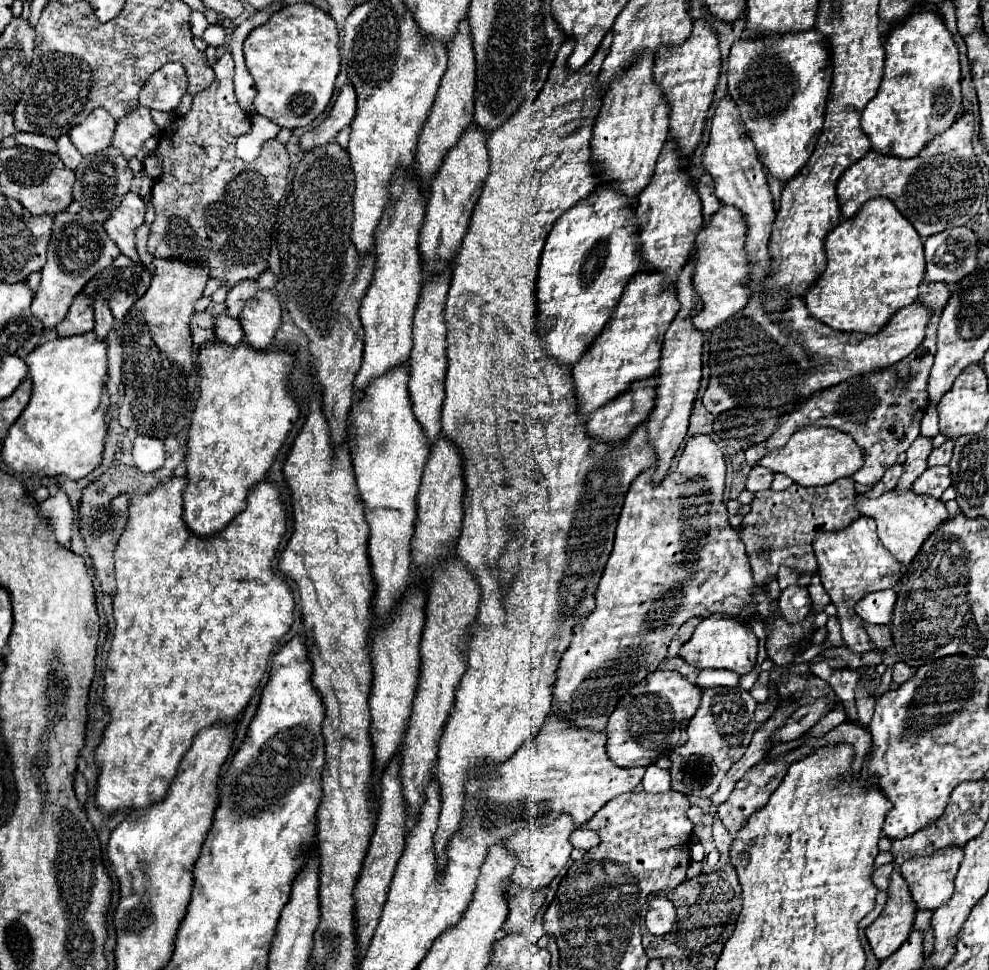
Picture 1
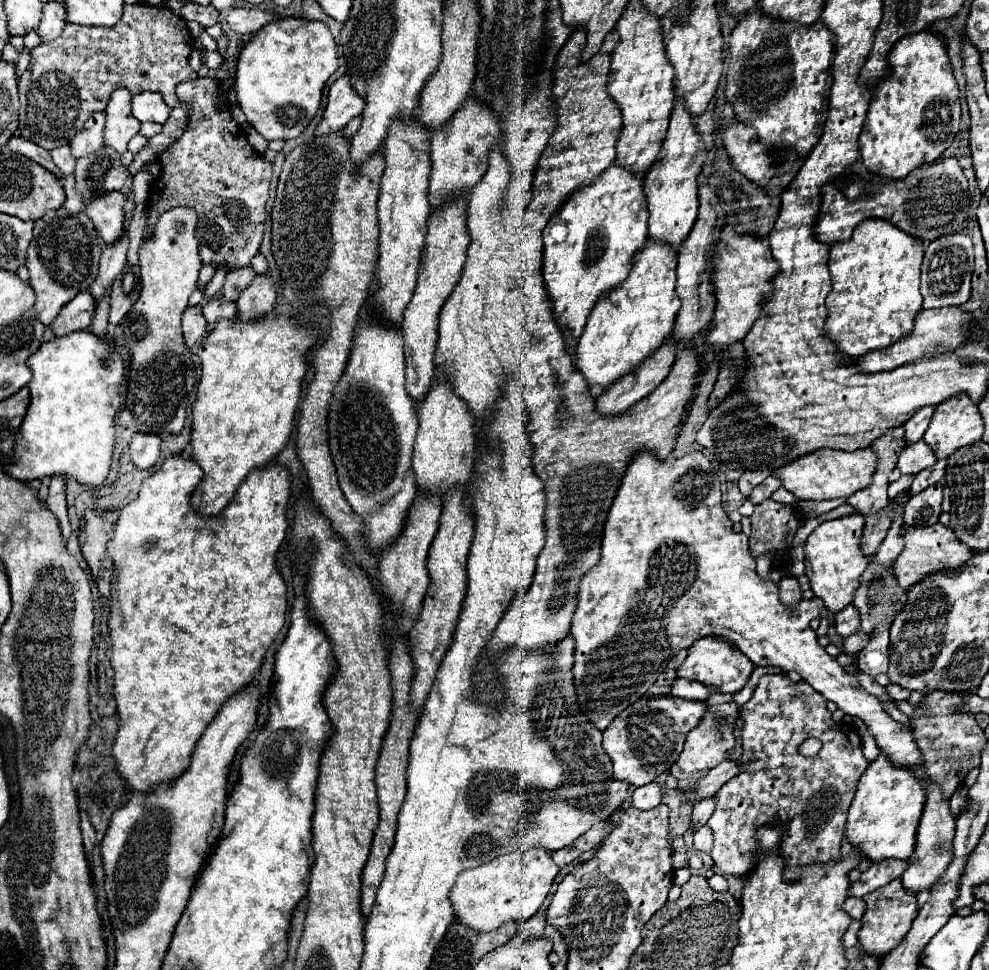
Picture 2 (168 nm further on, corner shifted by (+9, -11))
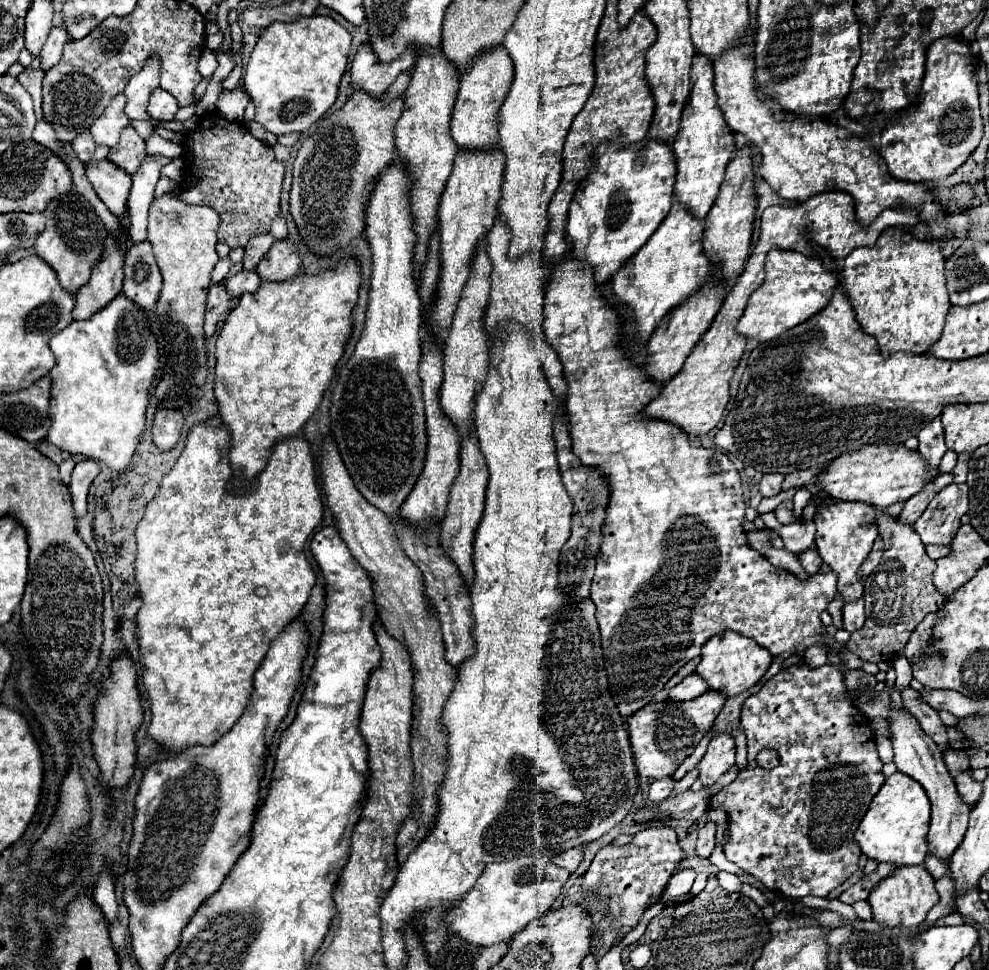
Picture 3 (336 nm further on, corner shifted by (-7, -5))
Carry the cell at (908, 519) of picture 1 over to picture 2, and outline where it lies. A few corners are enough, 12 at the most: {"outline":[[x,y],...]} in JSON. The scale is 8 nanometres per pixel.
{"outline":[[940,521],[902,527],[894,577],[906,589],[936,569],[956,569],[970,547]]}

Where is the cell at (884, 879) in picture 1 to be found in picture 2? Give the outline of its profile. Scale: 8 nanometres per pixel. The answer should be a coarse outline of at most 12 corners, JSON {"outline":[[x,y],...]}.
{"outline":[[848,897],[844,911],[852,919],[862,919],[864,899]]}

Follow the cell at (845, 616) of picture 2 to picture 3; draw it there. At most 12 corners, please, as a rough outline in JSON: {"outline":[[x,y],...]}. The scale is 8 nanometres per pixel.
{"outline":[[864,601],[844,603],[842,623],[846,631],[864,625]]}

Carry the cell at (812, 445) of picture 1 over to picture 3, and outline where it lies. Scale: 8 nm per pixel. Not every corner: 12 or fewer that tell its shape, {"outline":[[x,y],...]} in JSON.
{"outline":[[868,445],[816,473],[840,501],[878,509],[938,475],[904,445]]}

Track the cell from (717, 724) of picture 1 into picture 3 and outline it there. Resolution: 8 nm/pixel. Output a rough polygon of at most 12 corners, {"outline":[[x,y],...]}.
{"outline":[[728,733],[714,737],[698,763],[704,787],[728,773],[736,743]]}

